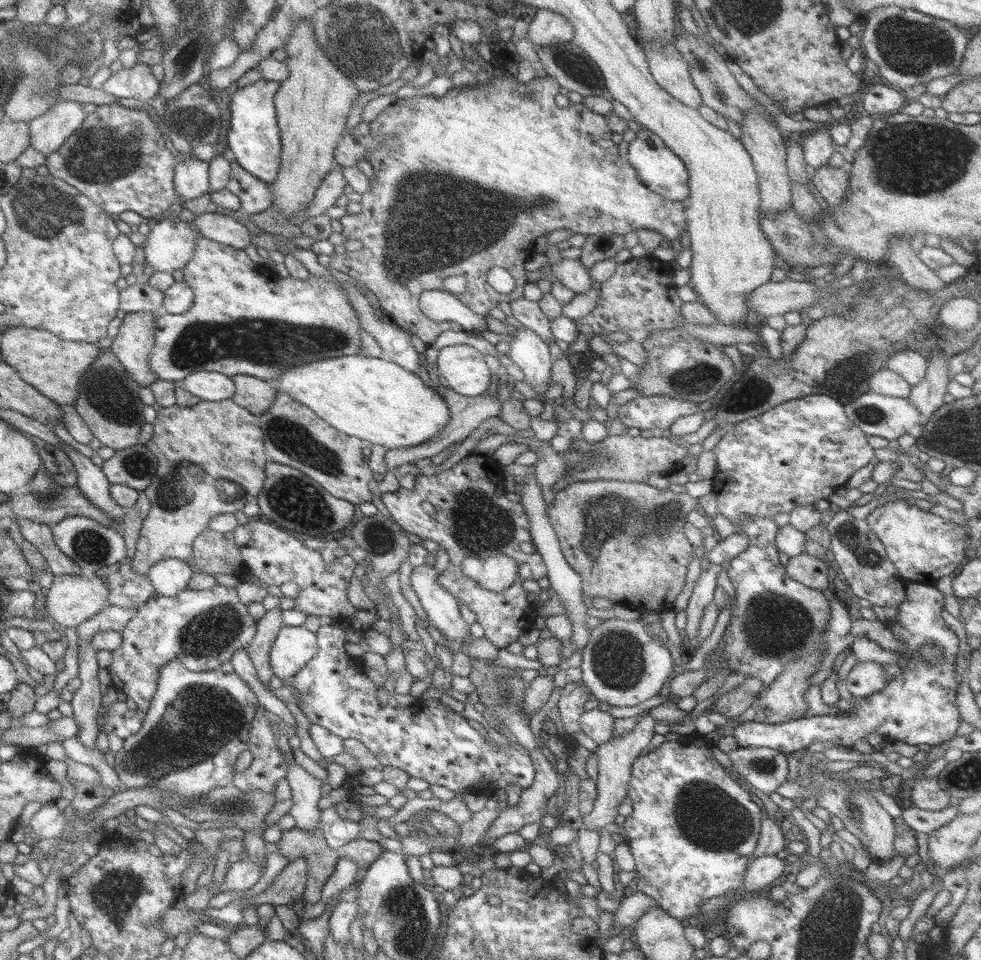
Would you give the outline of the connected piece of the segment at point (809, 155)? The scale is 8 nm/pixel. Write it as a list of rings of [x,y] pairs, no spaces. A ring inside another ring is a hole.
[[[824,128],[816,130],[808,134],[803,134],[803,139],[800,141],[802,152],[804,152],[804,162],[811,172],[827,165],[830,157],[835,152],[835,146],[830,138],[830,131]]]

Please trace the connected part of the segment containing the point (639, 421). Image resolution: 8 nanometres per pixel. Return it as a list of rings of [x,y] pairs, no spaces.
[[[636,395],[617,408],[617,418],[628,428],[666,430],[681,416],[698,411],[699,405],[698,402],[678,400],[672,396]]]

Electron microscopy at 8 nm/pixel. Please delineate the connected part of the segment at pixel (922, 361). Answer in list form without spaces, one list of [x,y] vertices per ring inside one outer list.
[[[902,350],[891,354],[887,360],[886,369],[896,372],[900,378],[904,378],[910,386],[916,386],[924,379],[927,367],[927,359],[919,352]]]

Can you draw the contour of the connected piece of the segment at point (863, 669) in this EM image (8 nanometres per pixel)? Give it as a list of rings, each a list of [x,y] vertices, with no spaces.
[[[857,662],[846,678],[846,688],[852,697],[860,700],[878,694],[891,679],[883,669],[882,664],[877,662]]]

